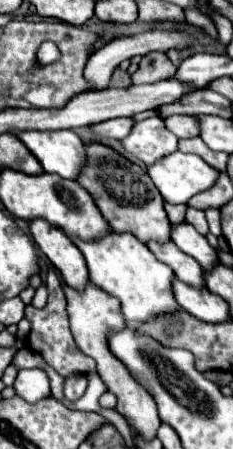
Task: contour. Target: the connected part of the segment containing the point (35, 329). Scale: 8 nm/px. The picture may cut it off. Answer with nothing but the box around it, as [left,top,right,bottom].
[26,268,96,376]

